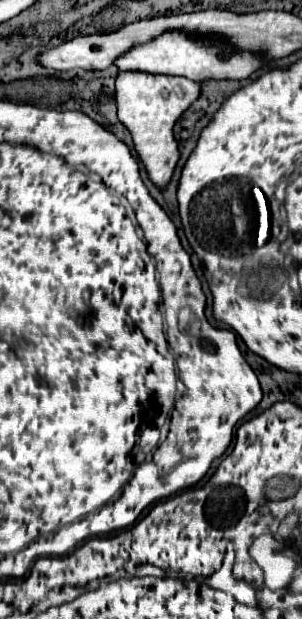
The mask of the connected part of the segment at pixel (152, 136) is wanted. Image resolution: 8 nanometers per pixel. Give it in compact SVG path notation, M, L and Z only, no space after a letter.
M120 72L116 78L118 120L130 130L134 148L156 186L166 186L178 162L178 144L172 136L174 122L198 98L200 86L182 76L162 76L146 72Z

